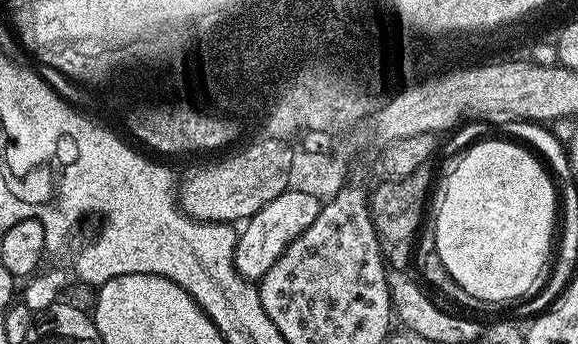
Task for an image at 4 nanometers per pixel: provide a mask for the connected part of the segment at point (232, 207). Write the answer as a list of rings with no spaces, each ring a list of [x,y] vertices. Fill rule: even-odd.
[[[262,137],[260,141],[248,146],[244,152],[236,154],[233,159],[226,159],[218,165],[208,165],[196,170],[178,187],[178,202],[185,215],[196,222],[205,223],[242,223],[261,211],[263,205],[274,201],[284,191],[288,190],[290,168],[292,166],[295,148],[290,147],[287,140]]]

